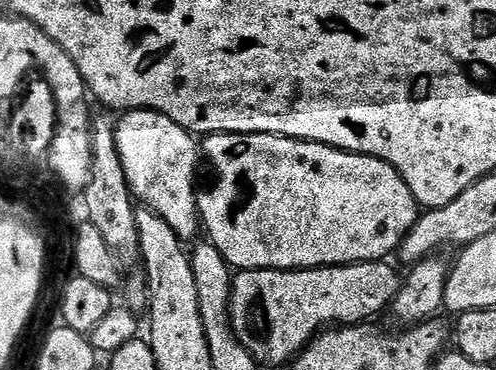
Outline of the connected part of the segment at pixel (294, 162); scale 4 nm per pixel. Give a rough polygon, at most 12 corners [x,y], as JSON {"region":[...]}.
{"region":[[208,135],[197,199],[239,271],[394,256],[421,214],[385,161]]}

